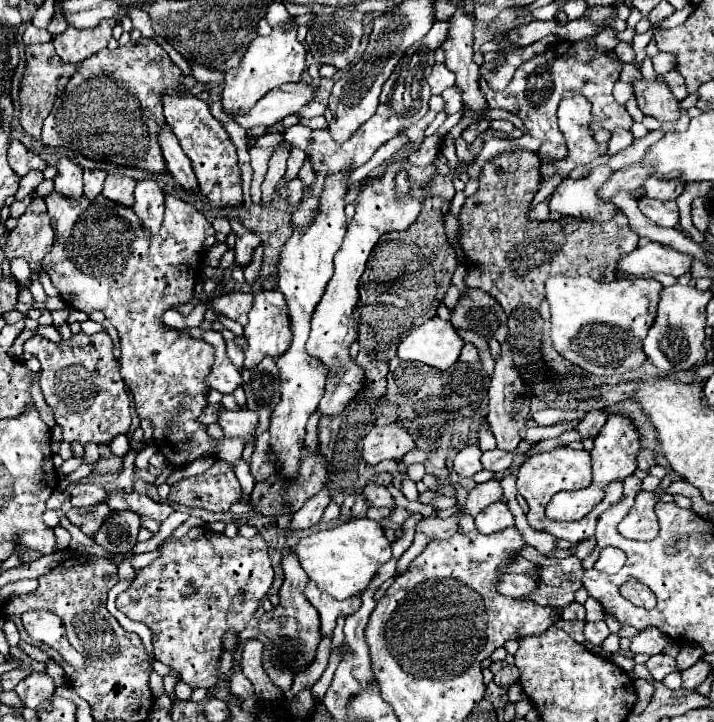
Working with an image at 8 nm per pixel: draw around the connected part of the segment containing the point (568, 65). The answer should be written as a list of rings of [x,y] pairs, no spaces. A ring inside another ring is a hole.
[[[578,40],[578,42],[556,42],[544,54],[534,56],[532,60],[520,64],[514,78],[502,92],[494,92],[484,78],[480,78],[480,90],[488,100],[488,108],[510,110],[512,114],[520,116],[526,132],[542,142],[542,146],[536,152],[540,160],[548,158],[556,162],[568,156],[566,140],[556,124],[556,108],[564,98],[564,92],[576,92],[588,98],[588,102],[592,104],[592,130],[614,132],[618,128],[624,130],[632,128],[634,120],[628,114],[626,106],[618,104],[612,96],[612,86],[618,78],[620,78],[620,64],[614,58],[608,58],[600,48],[588,46],[586,40]]]

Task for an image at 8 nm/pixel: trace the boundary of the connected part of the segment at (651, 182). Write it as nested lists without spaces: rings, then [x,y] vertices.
[[[648,178],[644,182],[644,190],[646,190],[646,196],[648,198],[656,198],[656,200],[676,200],[680,196],[680,192],[684,190],[684,184],[682,182],[676,182],[676,180],[660,180],[660,178]]]

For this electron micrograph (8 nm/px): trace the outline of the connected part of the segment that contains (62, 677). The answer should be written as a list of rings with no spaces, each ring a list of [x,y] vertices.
[[[48,660],[48,662],[46,662],[46,674],[54,680],[56,686],[66,686],[66,684],[68,684],[66,674],[64,674],[64,668],[62,668],[56,660]]]

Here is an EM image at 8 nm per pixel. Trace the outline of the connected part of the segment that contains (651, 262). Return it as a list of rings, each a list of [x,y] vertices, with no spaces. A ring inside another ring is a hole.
[[[650,242],[646,246],[638,246],[636,250],[618,256],[614,276],[630,278],[630,276],[656,276],[656,274],[672,274],[680,276],[690,268],[692,256],[680,254],[674,248],[658,242]]]

